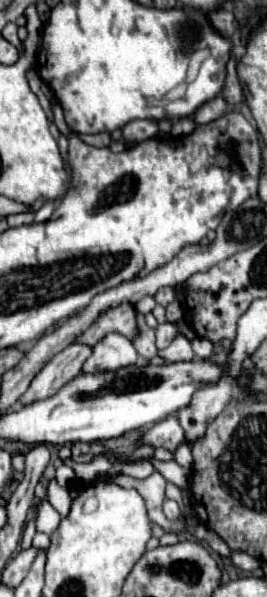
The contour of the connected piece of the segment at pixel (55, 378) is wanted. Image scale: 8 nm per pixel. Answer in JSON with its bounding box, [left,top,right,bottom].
[19,343,91,405]

